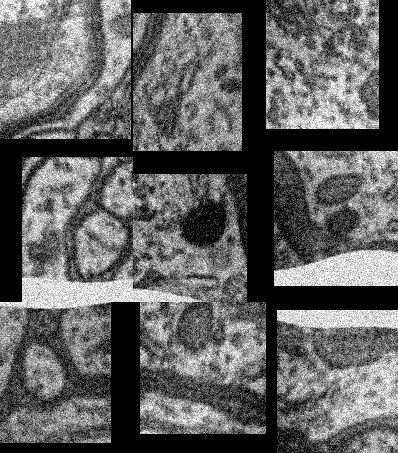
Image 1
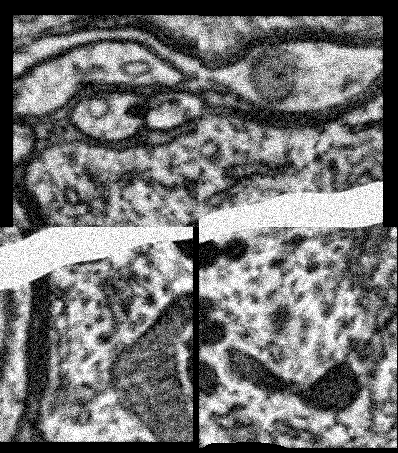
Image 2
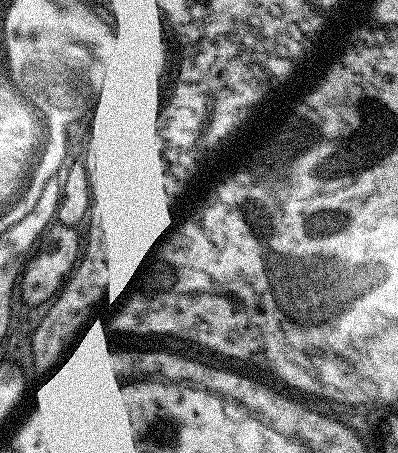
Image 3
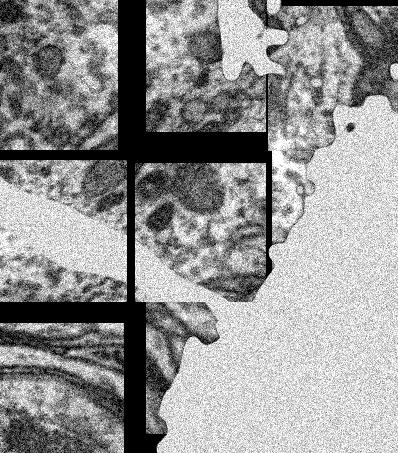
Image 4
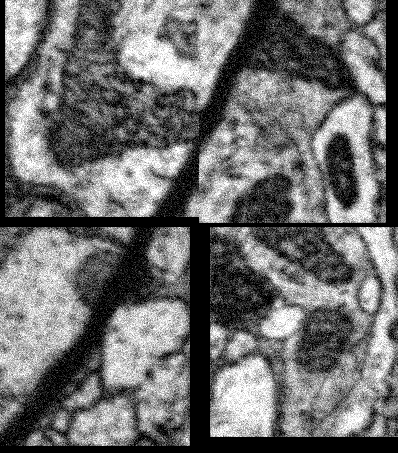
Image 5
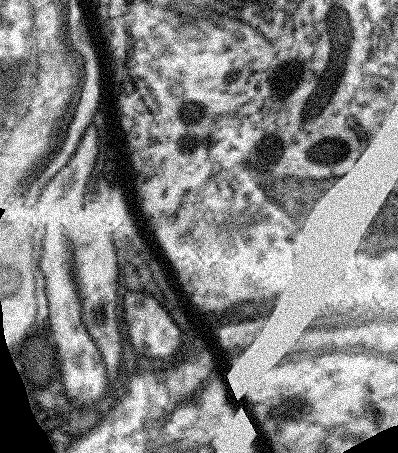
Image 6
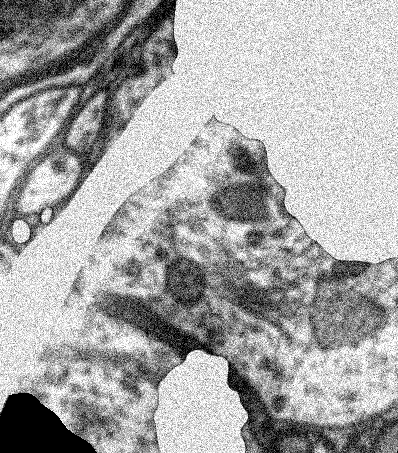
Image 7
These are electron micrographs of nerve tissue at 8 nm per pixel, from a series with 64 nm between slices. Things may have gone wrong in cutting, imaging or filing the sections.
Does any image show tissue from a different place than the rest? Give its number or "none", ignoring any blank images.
5

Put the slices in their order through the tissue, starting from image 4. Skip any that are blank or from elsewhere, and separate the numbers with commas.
4, 7, 1, 2, 6, 3

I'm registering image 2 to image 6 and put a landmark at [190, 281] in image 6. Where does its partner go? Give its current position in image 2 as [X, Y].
[74, 220]

